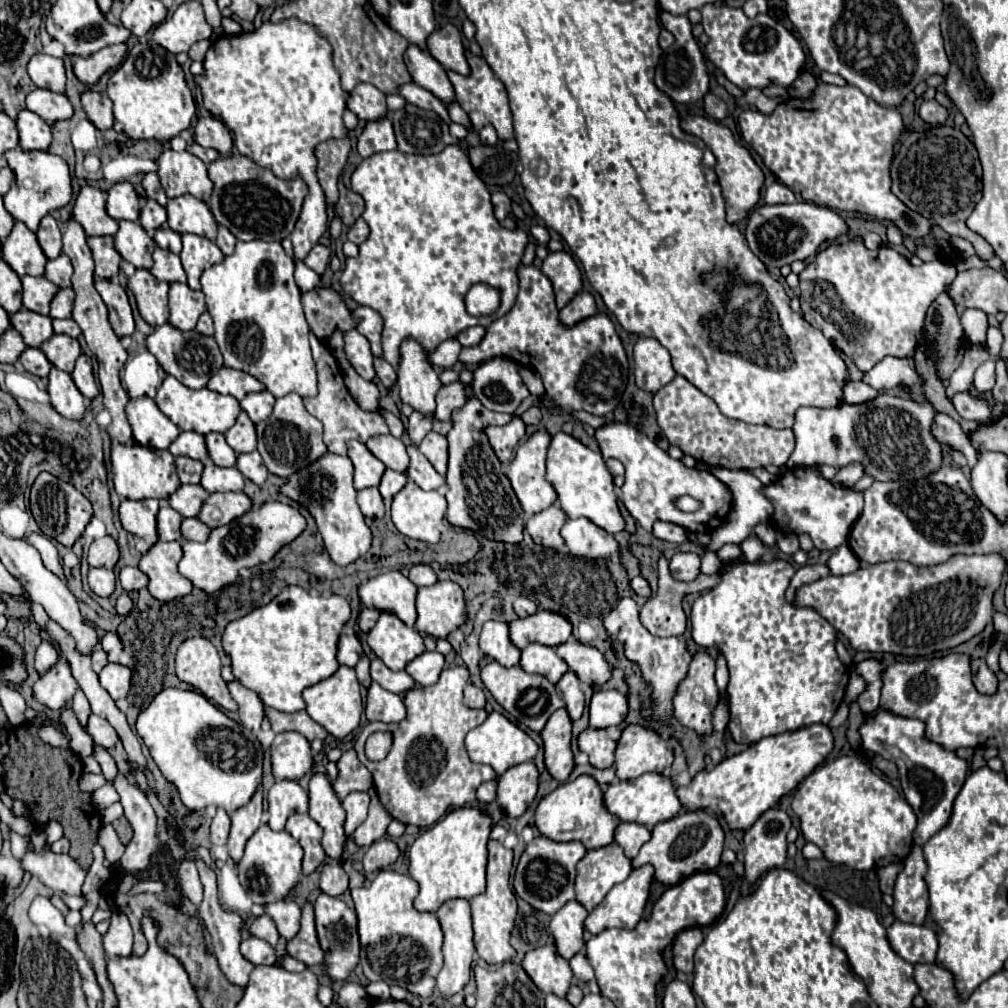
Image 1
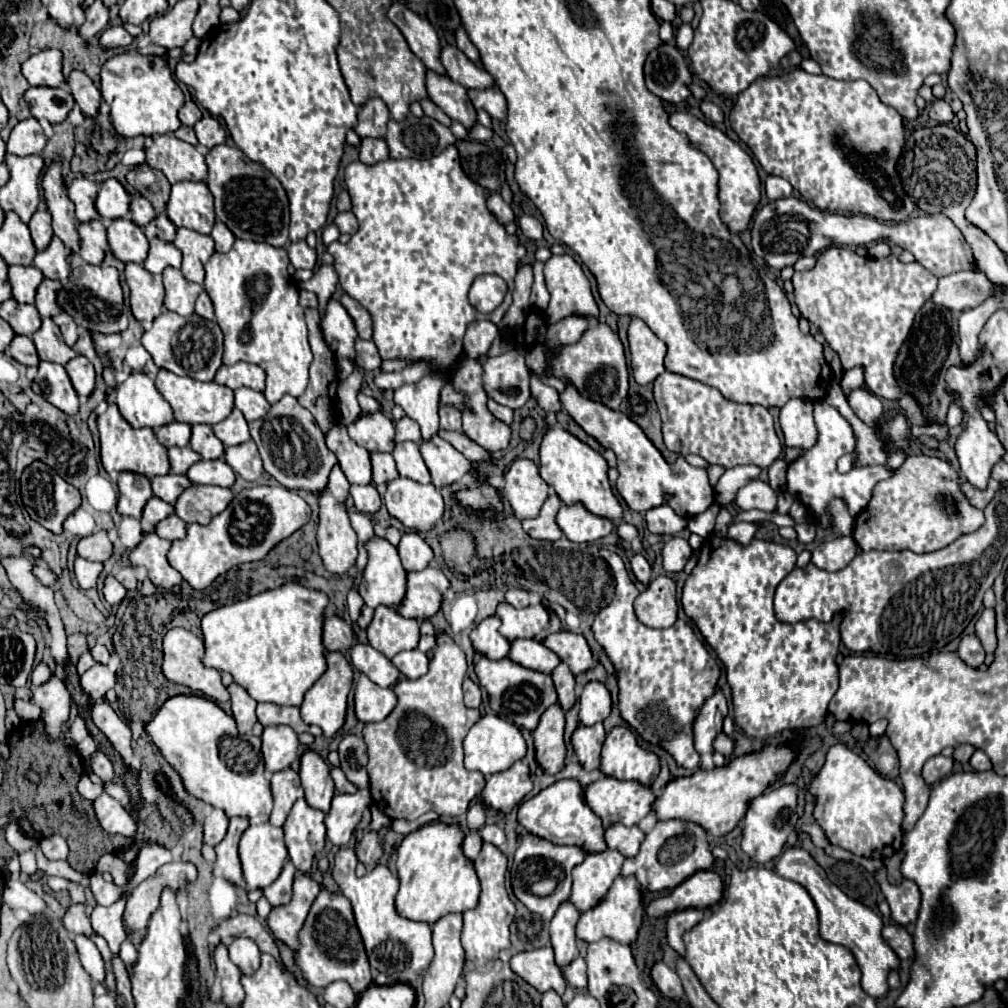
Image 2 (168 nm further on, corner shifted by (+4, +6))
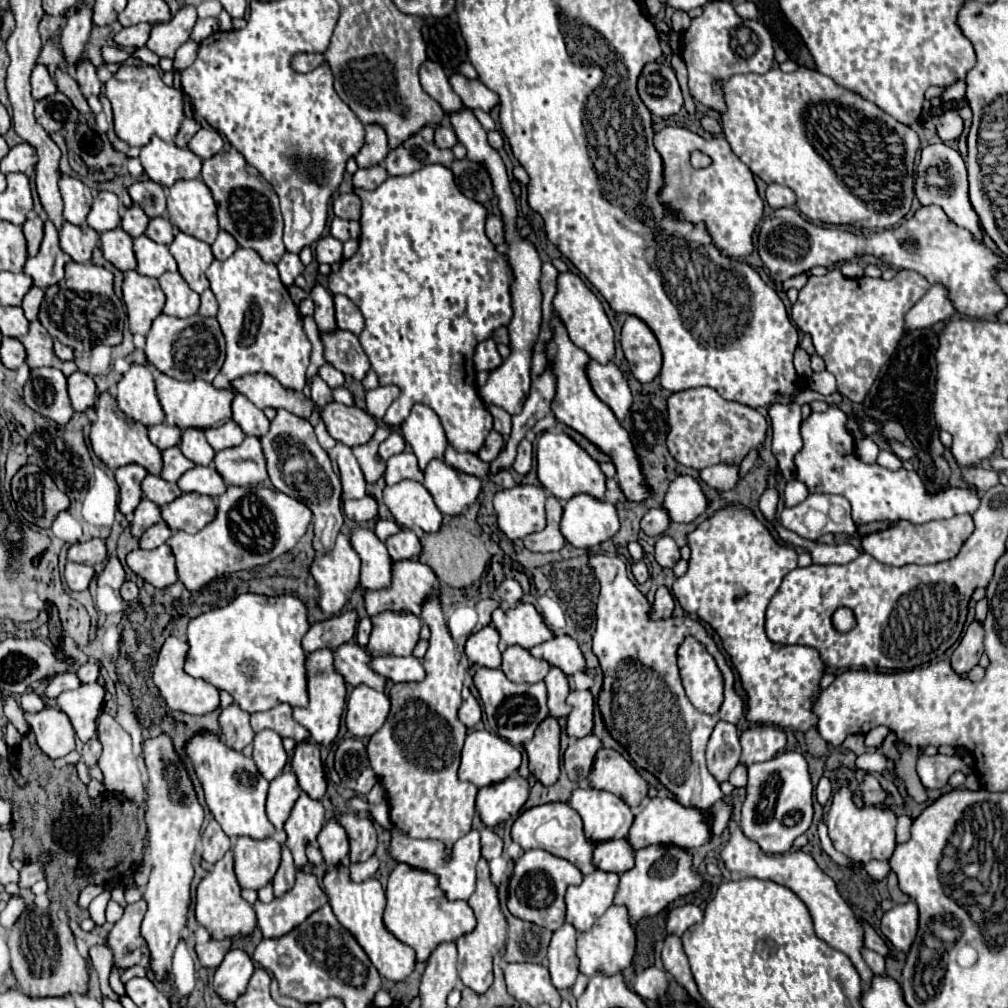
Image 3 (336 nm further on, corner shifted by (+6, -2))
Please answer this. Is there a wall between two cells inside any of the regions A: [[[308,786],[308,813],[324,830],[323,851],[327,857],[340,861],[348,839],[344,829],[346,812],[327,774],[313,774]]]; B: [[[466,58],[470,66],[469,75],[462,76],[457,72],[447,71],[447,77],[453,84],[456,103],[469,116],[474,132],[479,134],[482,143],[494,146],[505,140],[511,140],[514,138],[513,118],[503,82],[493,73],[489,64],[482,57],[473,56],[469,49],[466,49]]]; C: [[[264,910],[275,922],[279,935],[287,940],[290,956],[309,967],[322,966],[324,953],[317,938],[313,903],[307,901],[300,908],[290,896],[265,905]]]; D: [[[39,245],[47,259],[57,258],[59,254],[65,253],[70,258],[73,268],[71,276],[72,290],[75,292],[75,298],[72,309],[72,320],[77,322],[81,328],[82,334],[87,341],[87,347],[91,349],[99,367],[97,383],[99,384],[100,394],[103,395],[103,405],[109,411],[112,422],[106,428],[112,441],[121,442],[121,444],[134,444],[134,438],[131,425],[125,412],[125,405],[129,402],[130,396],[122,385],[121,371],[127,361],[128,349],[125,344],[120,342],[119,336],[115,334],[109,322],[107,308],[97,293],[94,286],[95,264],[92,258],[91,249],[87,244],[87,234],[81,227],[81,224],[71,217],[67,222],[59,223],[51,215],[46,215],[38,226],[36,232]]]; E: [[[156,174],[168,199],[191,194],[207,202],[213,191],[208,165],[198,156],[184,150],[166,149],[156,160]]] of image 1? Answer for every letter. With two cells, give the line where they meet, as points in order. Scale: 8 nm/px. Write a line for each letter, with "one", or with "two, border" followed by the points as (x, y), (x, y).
A: one
B: two, border (477, 132), (485, 124), (490, 123), (497, 134), (499, 142)
C: two, border (301, 908), (298, 930), (287, 941)
D: two, border (61, 224), (61, 238), (62, 252)
E: one

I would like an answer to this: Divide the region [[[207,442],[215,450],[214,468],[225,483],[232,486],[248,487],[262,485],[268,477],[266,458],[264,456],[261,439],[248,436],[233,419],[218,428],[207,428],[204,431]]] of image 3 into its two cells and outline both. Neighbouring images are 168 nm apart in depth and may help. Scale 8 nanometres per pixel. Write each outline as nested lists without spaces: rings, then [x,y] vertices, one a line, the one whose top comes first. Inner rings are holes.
[[[233,419],[218,428],[207,428],[204,433],[215,453],[224,448],[233,448],[233,446],[241,444],[246,437],[243,429]]]
[[[246,435],[241,444],[216,452],[213,465],[232,486],[258,486],[268,477],[261,439],[256,436]]]

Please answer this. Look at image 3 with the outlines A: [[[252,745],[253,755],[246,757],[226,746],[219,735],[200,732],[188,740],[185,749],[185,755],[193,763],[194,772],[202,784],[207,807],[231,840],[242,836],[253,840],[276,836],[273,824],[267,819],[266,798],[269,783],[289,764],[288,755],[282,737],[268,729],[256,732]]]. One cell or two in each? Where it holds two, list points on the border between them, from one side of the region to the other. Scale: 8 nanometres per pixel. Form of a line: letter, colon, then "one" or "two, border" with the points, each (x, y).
A: two, border (252, 757), (258, 771), (269, 782)

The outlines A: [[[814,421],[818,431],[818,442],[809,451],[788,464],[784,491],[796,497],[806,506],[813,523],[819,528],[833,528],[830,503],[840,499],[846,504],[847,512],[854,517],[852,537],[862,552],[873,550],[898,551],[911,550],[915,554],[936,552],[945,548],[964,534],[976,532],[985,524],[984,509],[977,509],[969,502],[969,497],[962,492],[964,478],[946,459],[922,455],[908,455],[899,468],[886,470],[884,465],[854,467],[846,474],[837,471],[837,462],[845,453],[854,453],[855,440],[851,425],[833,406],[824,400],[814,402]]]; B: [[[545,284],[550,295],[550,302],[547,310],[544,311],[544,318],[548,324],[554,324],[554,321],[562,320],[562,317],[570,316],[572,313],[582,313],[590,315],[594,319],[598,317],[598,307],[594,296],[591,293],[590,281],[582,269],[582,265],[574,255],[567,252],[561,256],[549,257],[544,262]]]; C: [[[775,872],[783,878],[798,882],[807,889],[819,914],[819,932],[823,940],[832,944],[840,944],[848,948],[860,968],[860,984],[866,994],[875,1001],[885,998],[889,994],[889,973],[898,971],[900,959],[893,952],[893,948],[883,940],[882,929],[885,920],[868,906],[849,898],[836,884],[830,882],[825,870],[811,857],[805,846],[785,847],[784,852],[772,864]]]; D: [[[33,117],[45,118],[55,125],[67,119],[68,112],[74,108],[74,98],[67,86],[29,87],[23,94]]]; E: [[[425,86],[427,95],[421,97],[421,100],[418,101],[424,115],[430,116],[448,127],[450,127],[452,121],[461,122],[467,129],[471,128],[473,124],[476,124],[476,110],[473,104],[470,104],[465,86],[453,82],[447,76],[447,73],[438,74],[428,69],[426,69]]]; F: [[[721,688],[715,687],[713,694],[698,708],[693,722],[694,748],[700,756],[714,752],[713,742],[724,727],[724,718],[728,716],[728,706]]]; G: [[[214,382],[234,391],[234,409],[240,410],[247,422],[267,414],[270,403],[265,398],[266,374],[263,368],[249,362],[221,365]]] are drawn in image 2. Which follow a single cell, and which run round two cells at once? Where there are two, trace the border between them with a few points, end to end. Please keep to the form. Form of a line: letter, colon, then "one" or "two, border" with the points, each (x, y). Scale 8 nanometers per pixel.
A: two, border (893, 471), (872, 488), (866, 505), (854, 517)
B: one
C: one
D: one
E: two, border (427, 94), (439, 107), (452, 120)
F: one
G: two, border (234, 391), (238, 387), (246, 386), (263, 392)

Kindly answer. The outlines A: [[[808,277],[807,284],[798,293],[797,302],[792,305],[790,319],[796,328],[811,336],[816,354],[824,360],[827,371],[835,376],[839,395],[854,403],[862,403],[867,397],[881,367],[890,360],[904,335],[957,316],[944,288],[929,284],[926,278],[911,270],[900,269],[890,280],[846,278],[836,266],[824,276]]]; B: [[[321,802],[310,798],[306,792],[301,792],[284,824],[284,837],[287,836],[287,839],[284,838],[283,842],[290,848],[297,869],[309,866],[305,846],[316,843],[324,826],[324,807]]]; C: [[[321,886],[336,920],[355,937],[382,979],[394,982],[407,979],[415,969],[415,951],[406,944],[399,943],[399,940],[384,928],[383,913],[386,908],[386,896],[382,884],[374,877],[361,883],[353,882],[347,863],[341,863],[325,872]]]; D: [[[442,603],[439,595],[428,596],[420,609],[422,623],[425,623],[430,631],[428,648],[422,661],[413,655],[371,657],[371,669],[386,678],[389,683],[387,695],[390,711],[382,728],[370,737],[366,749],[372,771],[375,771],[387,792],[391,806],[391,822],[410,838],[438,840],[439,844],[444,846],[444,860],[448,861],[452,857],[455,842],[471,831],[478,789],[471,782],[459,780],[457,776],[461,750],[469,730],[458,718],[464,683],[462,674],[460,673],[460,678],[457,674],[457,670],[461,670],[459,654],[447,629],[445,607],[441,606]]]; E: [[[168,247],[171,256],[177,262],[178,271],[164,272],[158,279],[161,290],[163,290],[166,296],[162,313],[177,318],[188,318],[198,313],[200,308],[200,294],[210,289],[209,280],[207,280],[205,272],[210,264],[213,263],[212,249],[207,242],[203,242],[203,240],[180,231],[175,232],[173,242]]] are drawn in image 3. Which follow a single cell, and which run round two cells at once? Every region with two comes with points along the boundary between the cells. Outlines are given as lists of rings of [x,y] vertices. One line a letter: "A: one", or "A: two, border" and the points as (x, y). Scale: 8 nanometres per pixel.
A: two, border (931, 284), (928, 290), (904, 314), (904, 334)
B: one
C: one
D: two, border (422, 661), (421, 664), (425, 674), (421, 680), (389, 684)
E: two, border (178, 270), (181, 277), (199, 295)

